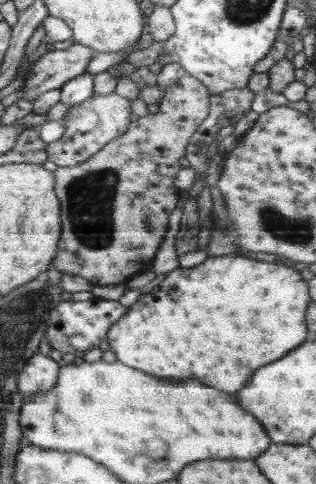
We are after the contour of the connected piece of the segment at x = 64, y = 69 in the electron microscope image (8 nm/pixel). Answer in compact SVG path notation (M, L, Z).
M76 42L65 51L51 49L36 59L22 99L37 101L47 91L62 89L69 81L88 72L97 51Z

